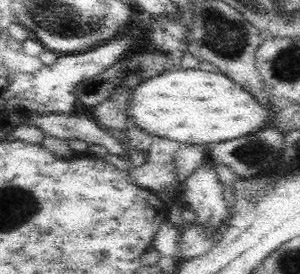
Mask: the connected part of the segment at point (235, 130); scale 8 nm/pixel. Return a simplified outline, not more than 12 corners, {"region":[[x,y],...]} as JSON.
{"region":[[213,68],[131,90],[131,124],[181,145],[257,132],[272,110]]}

